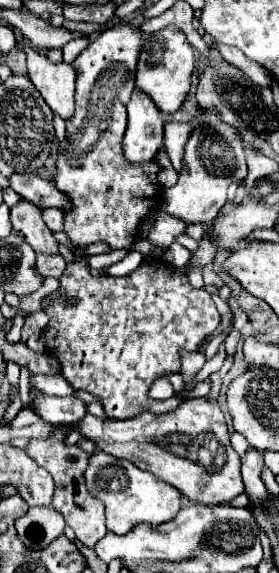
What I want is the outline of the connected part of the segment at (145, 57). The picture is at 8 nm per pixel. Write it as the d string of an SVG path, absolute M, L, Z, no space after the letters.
M167 26L155 34L147 34L137 60L135 86L139 86L139 90L149 94L159 110L163 110L165 114L173 114L181 108L185 96L189 94L193 62L195 62L193 48L187 42L187 36L177 28Z

